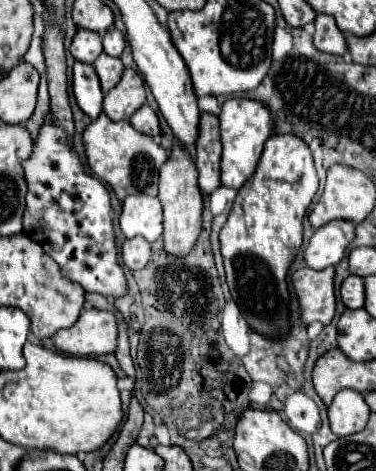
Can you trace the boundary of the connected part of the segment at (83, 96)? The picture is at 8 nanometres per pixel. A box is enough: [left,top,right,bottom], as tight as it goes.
[74,62,104,120]

